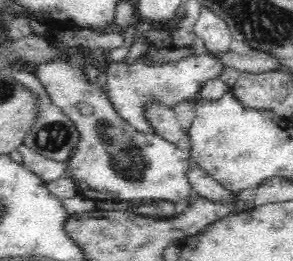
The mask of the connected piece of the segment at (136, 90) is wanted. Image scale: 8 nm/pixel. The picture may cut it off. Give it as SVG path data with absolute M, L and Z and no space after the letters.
M190 56L172 64L147 64L141 57L132 64L125 60L108 62L105 90L112 108L126 125L143 133L154 133L143 115L143 102L146 97L152 96L172 108L179 102L196 100L202 85L207 80L220 76L223 68L222 62L212 56Z

